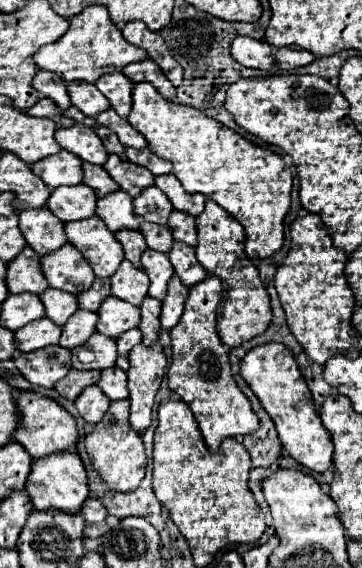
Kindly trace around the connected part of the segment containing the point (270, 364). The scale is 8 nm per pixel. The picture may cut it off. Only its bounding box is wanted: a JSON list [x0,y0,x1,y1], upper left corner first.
[241,343,333,473]

